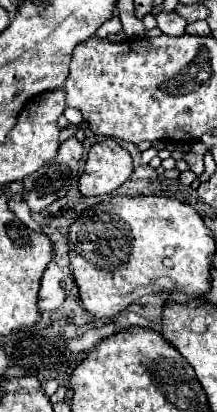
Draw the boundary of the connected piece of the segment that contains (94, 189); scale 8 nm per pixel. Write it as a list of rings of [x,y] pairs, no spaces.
[[[103,140],[91,146],[85,170],[79,176],[79,192],[83,196],[111,194],[133,172],[133,160],[125,148],[113,140]]]

